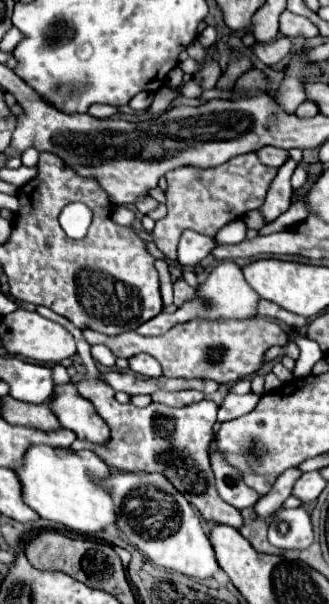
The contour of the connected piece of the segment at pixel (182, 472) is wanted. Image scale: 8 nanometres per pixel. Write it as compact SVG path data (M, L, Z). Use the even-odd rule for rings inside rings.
M72 324L68 332L76 338L78 354L86 366L86 376L80 380L80 394L94 404L98 416L102 416L110 428L110 440L106 444L98 446L76 439L70 448L74 451L86 449L96 452L110 468L120 472L162 472L178 488L178 492L182 492L186 500L200 510L206 520L242 528L242 514L236 508L230 508L230 504L226 504L216 492L214 472L208 458L208 444L214 438L212 426L216 422L218 406L210 400L202 400L186 408L170 408L154 402L146 408L120 404L114 398L114 390L102 380L102 372L90 354L90 344L82 338L82 330Z

